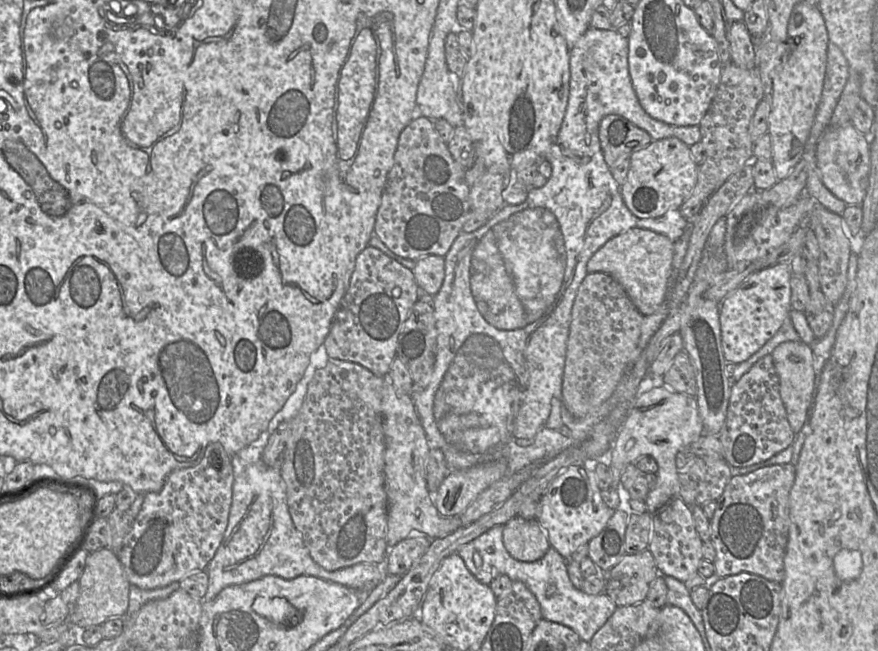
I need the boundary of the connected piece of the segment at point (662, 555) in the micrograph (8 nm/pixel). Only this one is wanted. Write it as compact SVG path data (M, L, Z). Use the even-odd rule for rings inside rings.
M679 496L670 499L652 514L651 537L647 549L652 553L662 576L671 576L684 583L697 572L703 559L703 541L695 528L692 507Z

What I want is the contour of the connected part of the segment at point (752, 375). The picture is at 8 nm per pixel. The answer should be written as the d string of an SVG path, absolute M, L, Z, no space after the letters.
M772 354L766 355L732 384L726 420L719 434L723 458L733 467L758 464L792 445L795 436L780 396L780 380Z

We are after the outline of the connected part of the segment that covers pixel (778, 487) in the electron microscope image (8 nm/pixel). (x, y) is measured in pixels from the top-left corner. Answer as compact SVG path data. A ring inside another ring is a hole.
M790 463L777 464L730 479L710 520L710 541L716 553L713 565L717 577L748 572L773 582L783 582L790 526L789 500L795 468Z

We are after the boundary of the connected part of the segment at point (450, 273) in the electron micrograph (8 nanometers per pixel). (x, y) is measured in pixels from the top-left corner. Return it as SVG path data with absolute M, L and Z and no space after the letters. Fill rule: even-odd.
M589 27L586 30L586 32L580 37L580 39L570 50L570 83L567 110L556 141L544 157L545 160L548 160L551 163L551 177L547 180L546 184L542 188L529 188L527 199L523 203L518 205L505 204L479 229L471 233L461 232L461 234L455 239L450 250L444 257L445 278L441 289L433 298L433 309L438 332L435 367L428 385L423 389L415 389L411 394L411 398L420 417L430 448L439 448L442 450L450 470L468 469L482 463L488 463L503 459L507 462L508 473L516 473L530 465L547 462L548 460L555 458L568 448L578 446L585 442L589 438L590 432L593 427L603 420L599 419L599 417L607 413L619 398L620 402L623 400L625 386L629 382L629 375L631 370L634 368L634 365L640 357L644 348L647 347L650 339L653 336L653 333L656 333L654 332L657 331L655 329L659 329L659 327L656 327L656 325L660 322L660 320L664 321L668 316L667 305L669 303L669 296L672 292L679 271L681 269L678 265L673 266L673 259L671 276L669 277L669 290L667 290L665 300L662 303L661 307L657 310L657 312L652 315L643 317L638 346L631 354L631 357L628 360L626 367L624 368L622 378L612 396L607 401L605 401L596 411L589 414L588 416L582 419L574 418L567 410L563 400L562 379L565 365L567 341L572 319L572 307L577 295L577 291L582 281L588 274L587 263L589 259L608 240L632 228L651 230L664 235L672 242L675 242L683 235L687 224L689 223L688 220L682 217L679 209L669 210L659 218L650 219L640 219L630 212L621 197L620 186L614 180L610 168L604 161L598 136L599 123L601 119L606 115L615 114L626 118L639 128L645 130L651 136L653 141L674 137L681 140L687 146L692 146L693 144L701 142L701 132L699 125L669 125L652 118L645 112L645 110L639 103L631 82L628 67L628 51L628 38L622 37L615 29L602 30Z

